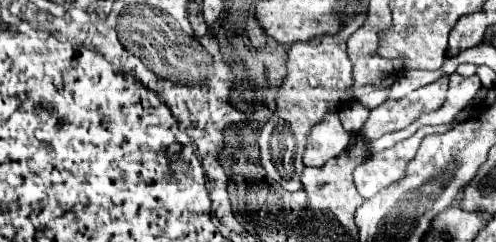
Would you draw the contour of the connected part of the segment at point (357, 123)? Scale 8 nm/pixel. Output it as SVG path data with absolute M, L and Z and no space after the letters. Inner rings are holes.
M350 103L350 105L346 105L346 107L340 111L340 121L342 121L342 125L348 129L348 133L360 131L366 119L368 119L366 107L362 107L360 103Z

